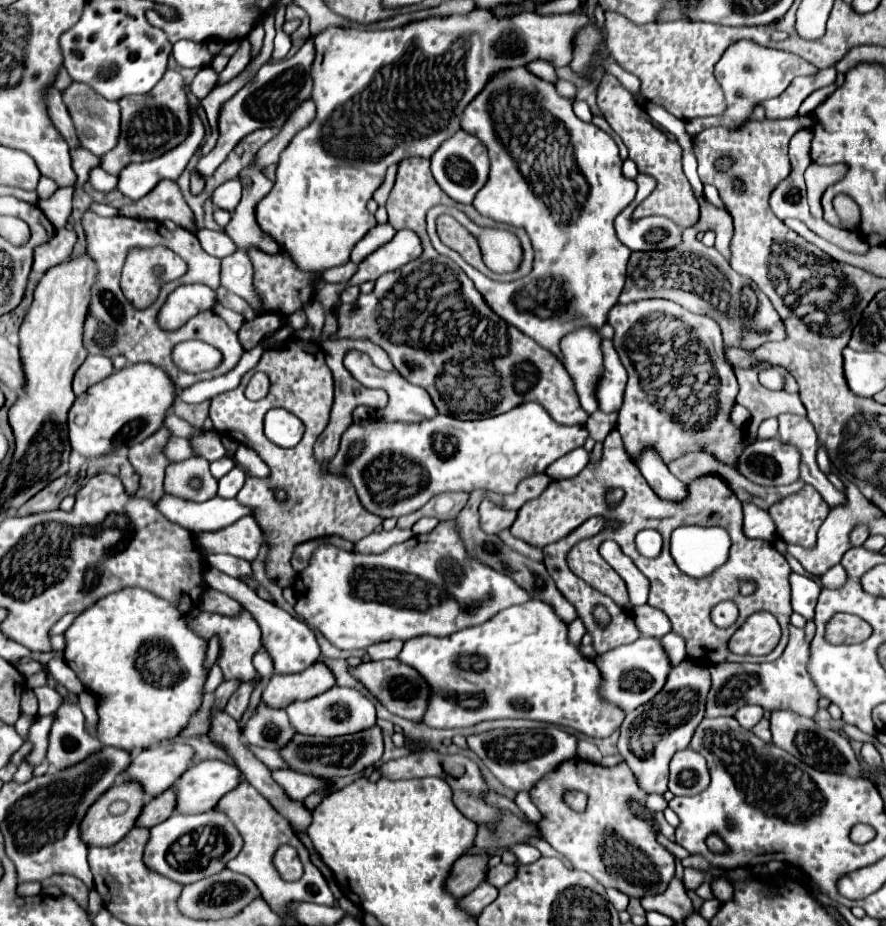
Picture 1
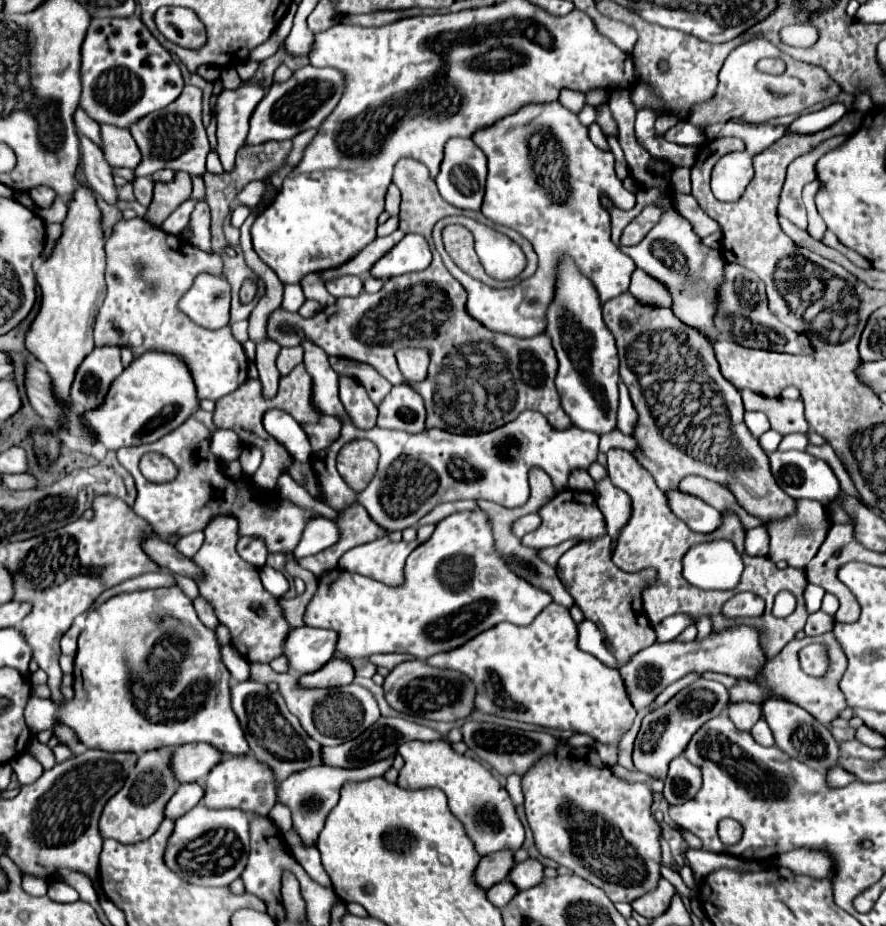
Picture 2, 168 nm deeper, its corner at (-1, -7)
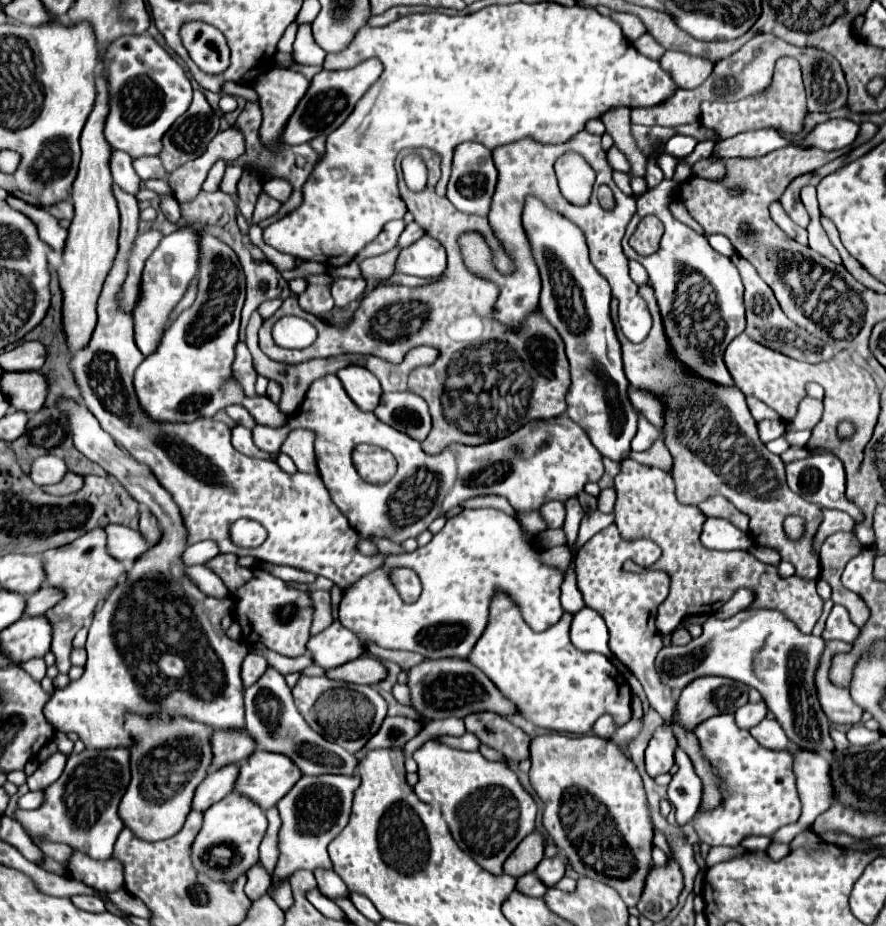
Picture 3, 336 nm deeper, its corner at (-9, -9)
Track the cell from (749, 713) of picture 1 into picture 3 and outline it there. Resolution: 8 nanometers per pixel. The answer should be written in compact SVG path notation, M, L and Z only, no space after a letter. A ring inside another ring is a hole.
M749 702L749 704L741 706L741 708L737 708L737 712L735 712L735 722L737 722L739 728L749 730L749 728L757 726L765 716L767 716L767 706L765 706L765 702L757 702L757 704L751 704L751 702Z

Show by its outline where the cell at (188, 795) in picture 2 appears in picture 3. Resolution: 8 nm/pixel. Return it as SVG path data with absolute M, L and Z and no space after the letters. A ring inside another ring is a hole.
M237 764L223 766L221 770L211 770L195 792L193 810L203 810L205 812L213 802L231 794L233 792L233 782L237 782L237 770L239 770Z

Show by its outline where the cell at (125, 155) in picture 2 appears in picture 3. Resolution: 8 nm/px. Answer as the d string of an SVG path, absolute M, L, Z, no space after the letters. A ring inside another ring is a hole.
M137 158L137 160L133 160L133 168L135 168L135 172L139 174L141 180L167 178L167 172L161 166L159 158Z

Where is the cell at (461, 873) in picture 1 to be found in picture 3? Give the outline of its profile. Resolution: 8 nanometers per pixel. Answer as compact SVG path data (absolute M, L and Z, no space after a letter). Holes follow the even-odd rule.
M531 832L505 862L505 874L523 876L527 872L533 872L537 864L543 860L543 850L545 850L545 836L539 832Z

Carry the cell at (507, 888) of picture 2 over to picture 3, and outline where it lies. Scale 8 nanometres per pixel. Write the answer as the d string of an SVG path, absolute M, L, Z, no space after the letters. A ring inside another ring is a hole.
M529 872L529 874L525 874L525 876L519 878L517 890L523 892L523 894L527 894L527 896L543 896L545 890L547 890L547 886L537 878L535 872Z

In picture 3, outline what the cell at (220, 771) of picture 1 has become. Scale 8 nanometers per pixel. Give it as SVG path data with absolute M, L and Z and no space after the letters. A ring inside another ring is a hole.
M259 748L241 766L235 792L249 796L267 810L275 806L301 776L301 770L297 770L289 758L283 754L269 754Z

